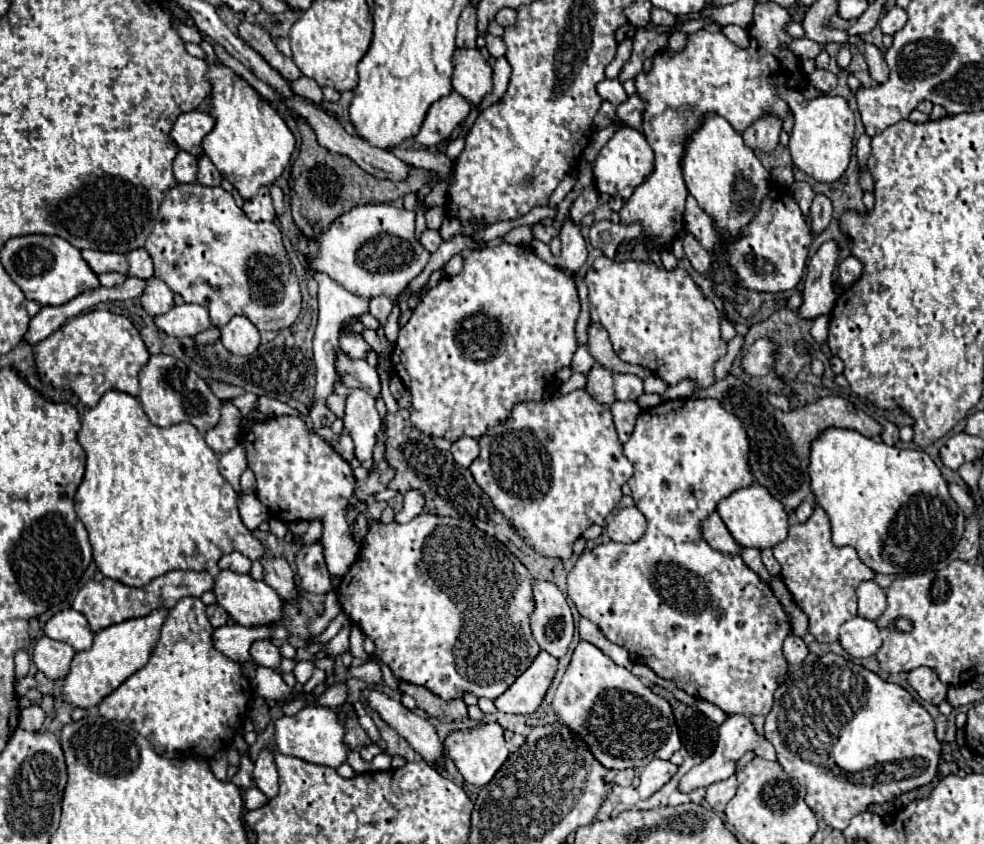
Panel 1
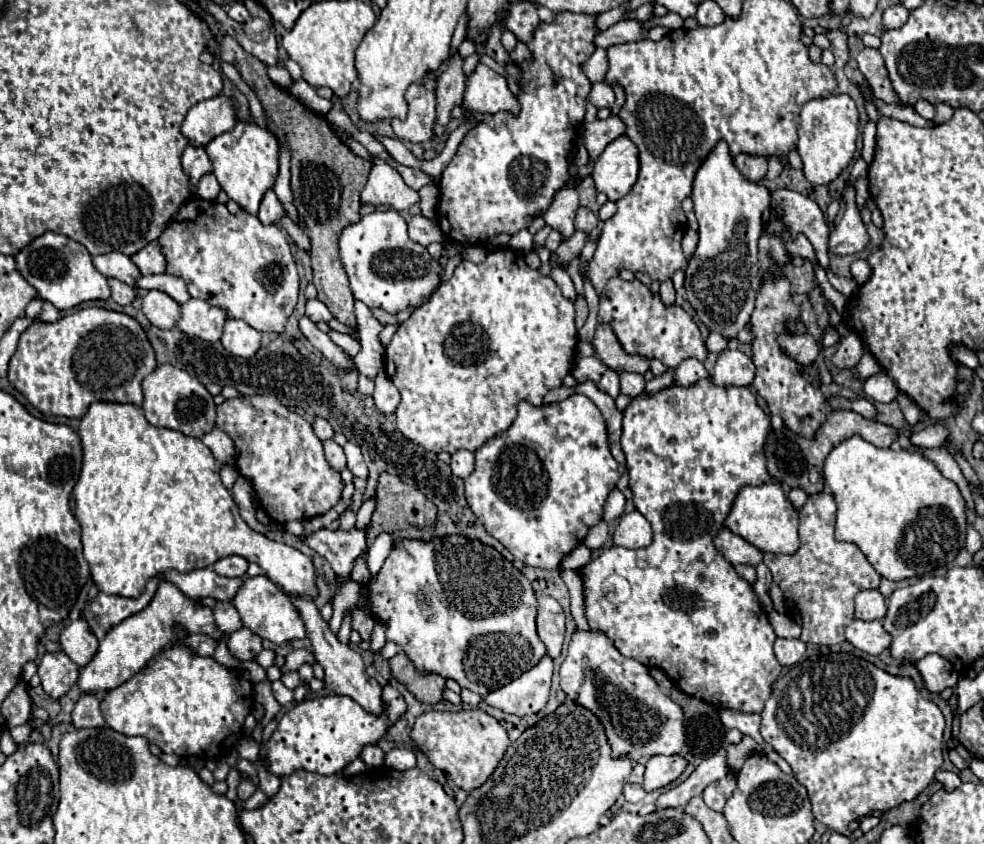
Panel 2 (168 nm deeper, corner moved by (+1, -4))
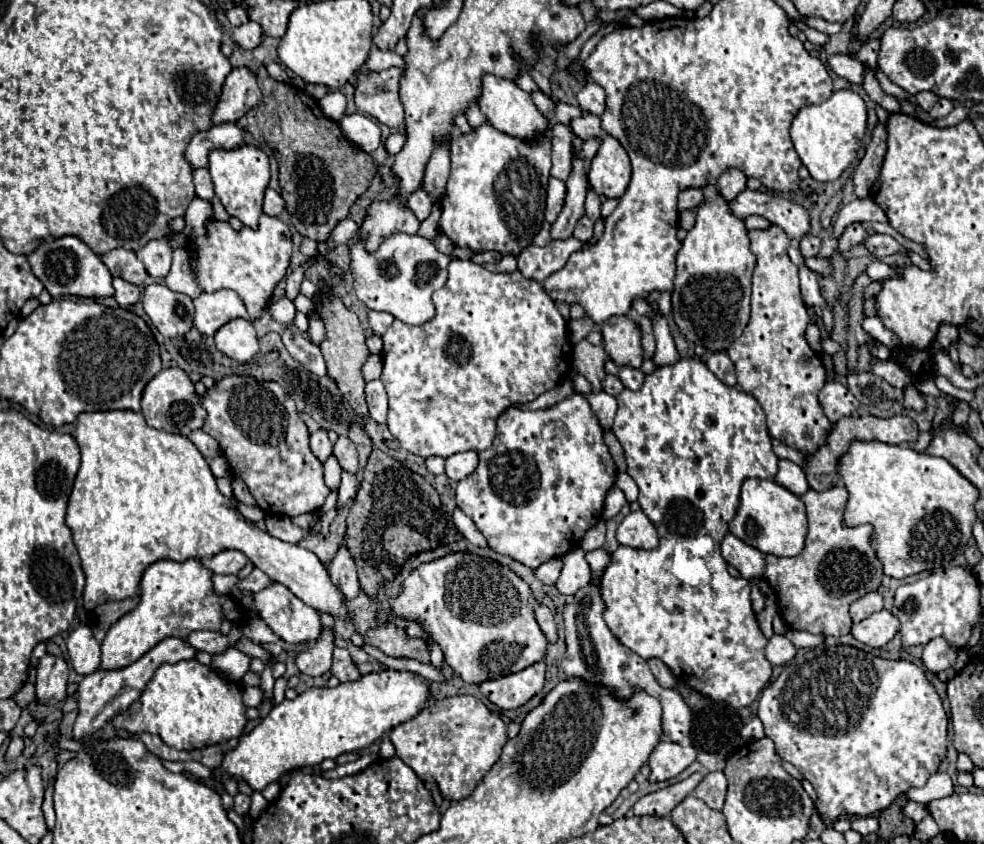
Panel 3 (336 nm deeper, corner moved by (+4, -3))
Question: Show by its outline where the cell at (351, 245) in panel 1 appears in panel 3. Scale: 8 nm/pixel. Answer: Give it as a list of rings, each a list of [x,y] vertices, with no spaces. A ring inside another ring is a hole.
[[[394,234],[386,238],[374,254],[368,254],[362,246],[362,238],[358,238],[352,248],[354,290],[372,310],[390,312],[408,324],[424,324],[436,314],[432,294],[446,282],[448,264],[450,258],[440,254],[430,240],[418,234]]]

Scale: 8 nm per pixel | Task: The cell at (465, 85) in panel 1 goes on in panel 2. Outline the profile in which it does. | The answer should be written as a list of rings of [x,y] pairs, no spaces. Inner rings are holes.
[[[479,63],[475,71],[469,75],[461,105],[463,109],[481,113],[497,113],[497,111],[517,113],[519,109],[517,99],[507,89],[505,77],[501,77],[483,63]]]

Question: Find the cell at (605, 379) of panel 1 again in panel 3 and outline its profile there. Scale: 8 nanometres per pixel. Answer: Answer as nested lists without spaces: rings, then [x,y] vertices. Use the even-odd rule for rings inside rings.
[[[608,374],[608,376],[606,376],[606,380],[604,380],[602,388],[604,388],[604,392],[608,392],[610,396],[618,396],[618,394],[624,390],[624,386],[622,386],[620,378],[618,378],[618,376],[612,376],[612,374]]]

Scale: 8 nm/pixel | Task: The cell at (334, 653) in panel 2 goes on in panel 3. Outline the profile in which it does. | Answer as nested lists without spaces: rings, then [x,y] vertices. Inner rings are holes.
[[[334,648],[334,658],[332,658],[332,668],[330,670],[340,682],[358,680],[358,676],[360,676],[360,672],[358,672],[356,664],[352,662],[348,650],[344,650],[344,648]]]

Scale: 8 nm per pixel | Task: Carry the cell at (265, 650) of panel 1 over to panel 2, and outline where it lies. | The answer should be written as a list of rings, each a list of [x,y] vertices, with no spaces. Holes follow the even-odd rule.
[[[241,627],[239,631],[229,635],[229,651],[241,661],[253,661],[263,651],[261,637],[257,637],[249,629]]]

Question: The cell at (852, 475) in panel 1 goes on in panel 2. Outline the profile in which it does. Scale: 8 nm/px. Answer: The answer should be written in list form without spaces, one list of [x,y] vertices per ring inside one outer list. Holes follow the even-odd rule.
[[[853,435],[851,439],[845,439],[831,449],[825,459],[823,479],[837,503],[835,539],[855,543],[865,553],[875,571],[889,581],[929,575],[937,567],[949,565],[965,547],[965,501],[957,485],[943,477],[933,461],[921,453],[907,449],[879,449],[867,443],[863,437]]]

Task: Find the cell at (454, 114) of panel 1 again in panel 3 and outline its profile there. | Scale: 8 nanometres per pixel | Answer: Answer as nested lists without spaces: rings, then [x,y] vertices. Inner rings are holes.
[[[388,68],[382,72],[368,72],[368,74],[364,74],[362,70],[356,70],[354,76],[350,78],[350,82],[356,88],[354,90],[354,104],[356,104],[358,112],[370,114],[378,122],[382,122],[394,130],[402,130],[404,128],[404,110],[402,110],[402,102],[398,96],[400,76],[402,76],[400,68]]]

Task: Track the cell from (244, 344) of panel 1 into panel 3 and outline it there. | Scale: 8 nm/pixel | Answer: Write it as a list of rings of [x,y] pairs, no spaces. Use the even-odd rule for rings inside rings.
[[[236,318],[226,322],[216,334],[216,348],[236,362],[248,362],[258,354],[256,330],[248,320]]]

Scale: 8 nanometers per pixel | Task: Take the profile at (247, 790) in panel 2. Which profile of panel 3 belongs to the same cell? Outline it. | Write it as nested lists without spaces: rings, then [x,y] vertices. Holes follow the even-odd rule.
[[[236,794],[236,796],[234,796],[234,810],[236,810],[236,814],[246,816],[248,810],[250,810],[250,796],[246,796],[246,794]]]

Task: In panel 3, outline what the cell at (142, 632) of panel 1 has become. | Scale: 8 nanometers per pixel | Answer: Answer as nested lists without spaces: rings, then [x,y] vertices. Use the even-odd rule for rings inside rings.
[[[196,558],[186,562],[160,560],[150,564],[140,580],[140,602],[138,606],[124,614],[108,630],[102,642],[102,670],[116,670],[136,662],[142,654],[154,648],[160,640],[168,636],[186,638],[196,630],[220,630],[222,620],[236,626],[244,624],[242,606],[228,594],[216,594],[212,586],[212,572]]]

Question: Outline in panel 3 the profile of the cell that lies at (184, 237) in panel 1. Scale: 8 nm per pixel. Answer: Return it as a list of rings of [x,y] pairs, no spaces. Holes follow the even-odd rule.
[[[262,214],[258,230],[242,228],[236,232],[228,222],[212,220],[206,226],[206,234],[192,238],[186,248],[190,252],[194,270],[198,272],[198,284],[204,292],[230,288],[238,292],[248,314],[258,318],[270,302],[276,284],[286,276],[292,254],[292,236],[282,220]]]

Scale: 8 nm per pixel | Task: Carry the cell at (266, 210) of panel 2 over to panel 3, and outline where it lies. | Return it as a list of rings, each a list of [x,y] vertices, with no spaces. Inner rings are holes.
[[[268,188],[264,196],[264,212],[268,216],[280,216],[282,210],[284,210],[284,198],[276,190]]]

